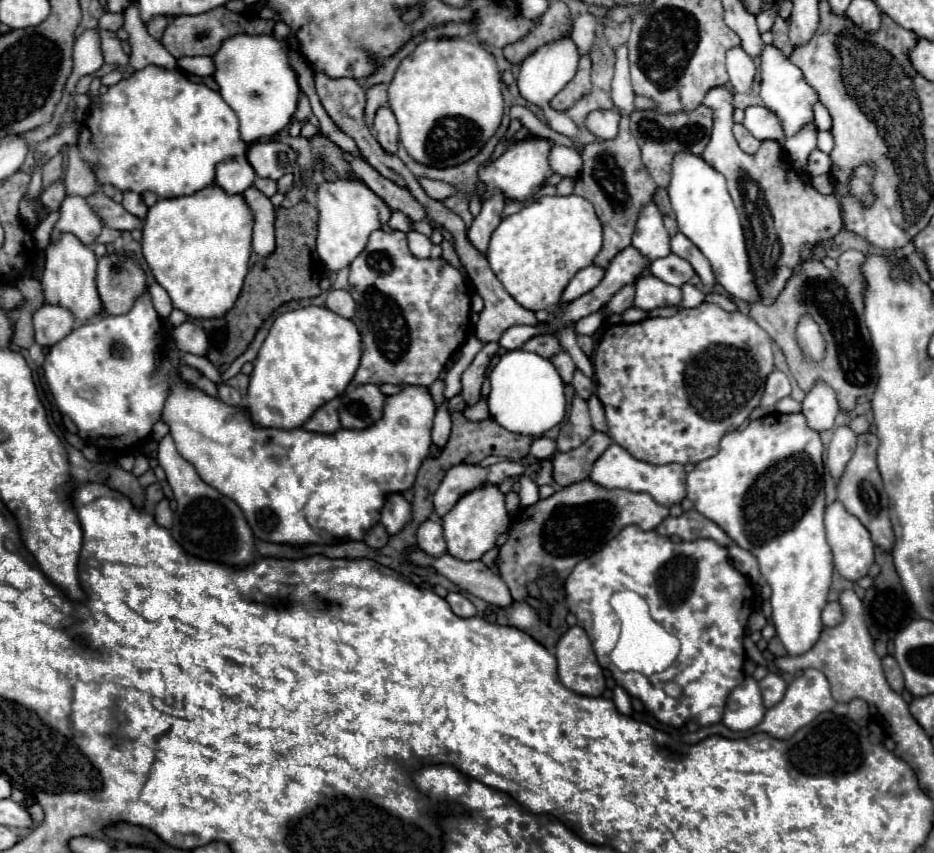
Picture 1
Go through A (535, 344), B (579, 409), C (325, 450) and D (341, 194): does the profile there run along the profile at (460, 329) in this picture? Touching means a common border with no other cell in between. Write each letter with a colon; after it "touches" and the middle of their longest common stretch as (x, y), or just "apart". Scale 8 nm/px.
A: apart
B: apart
C: touches (414, 384)
D: touches (363, 247)

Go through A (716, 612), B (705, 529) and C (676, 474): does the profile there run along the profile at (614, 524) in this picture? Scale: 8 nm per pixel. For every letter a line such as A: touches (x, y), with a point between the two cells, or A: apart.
A: touches (605, 545)
B: touches (661, 521)
C: touches (629, 491)

